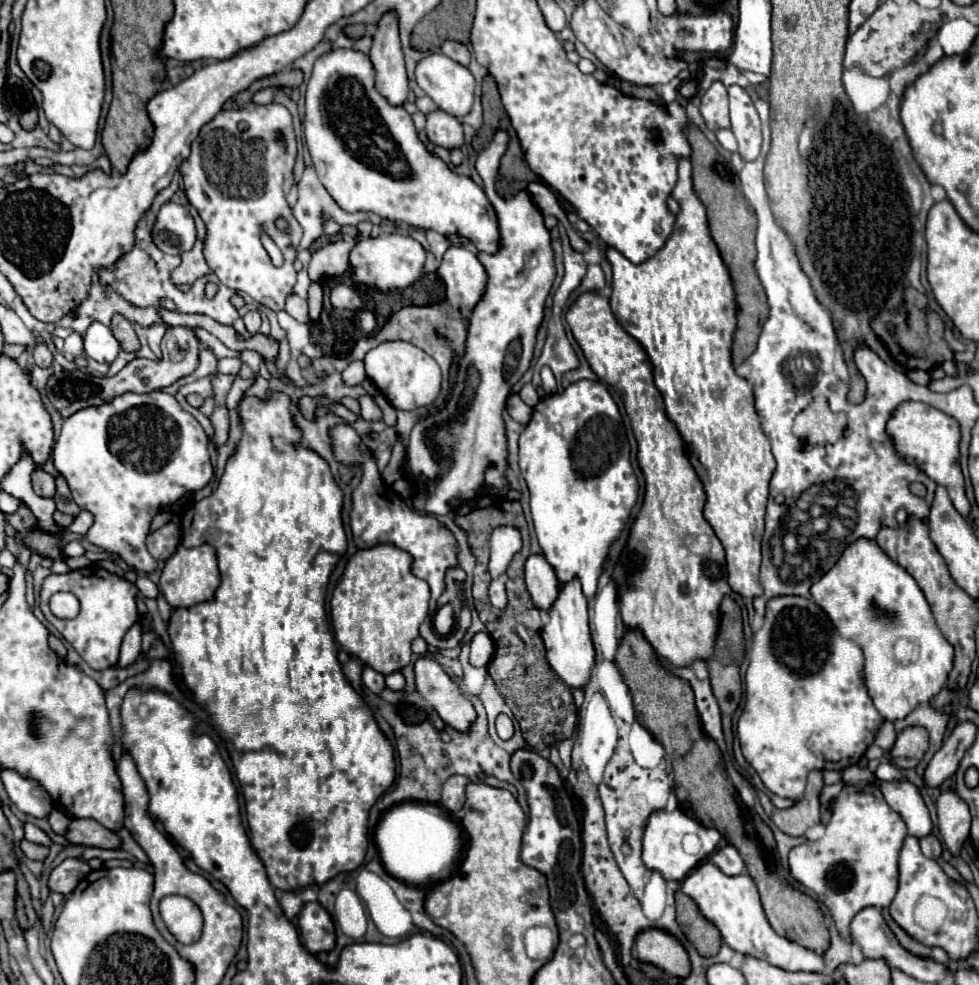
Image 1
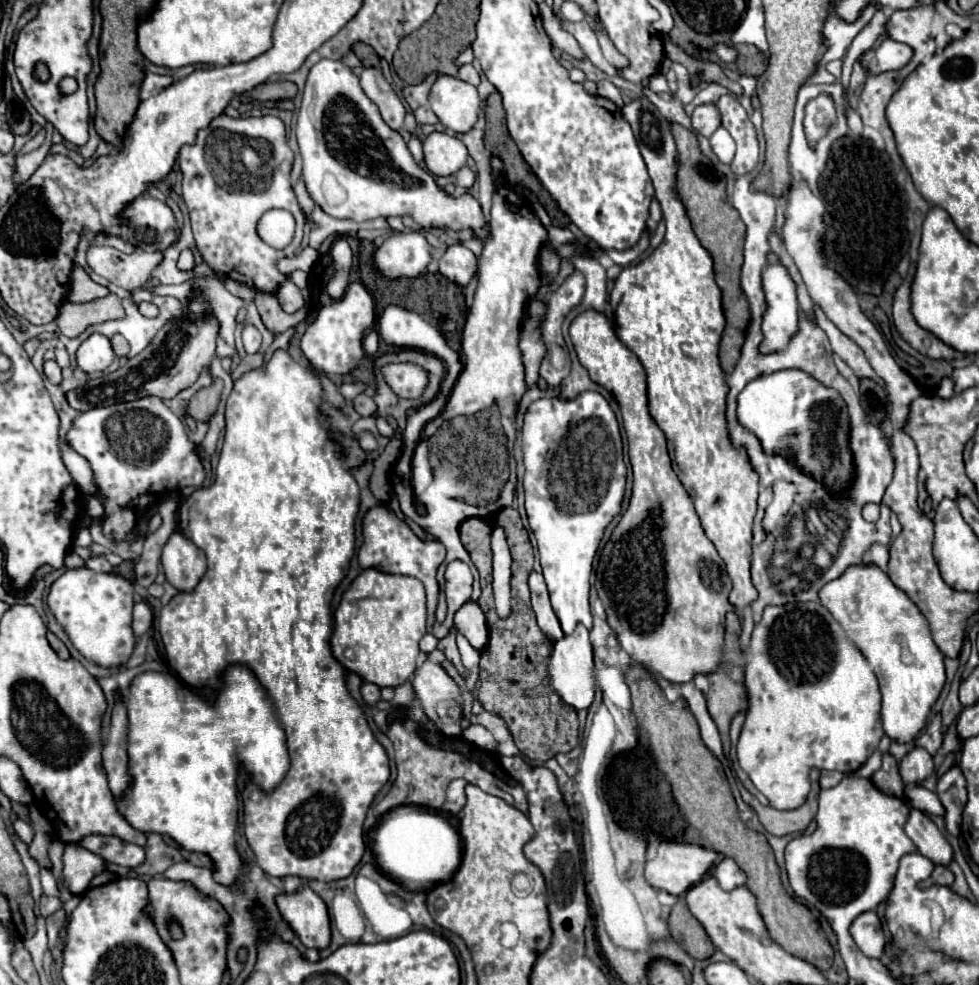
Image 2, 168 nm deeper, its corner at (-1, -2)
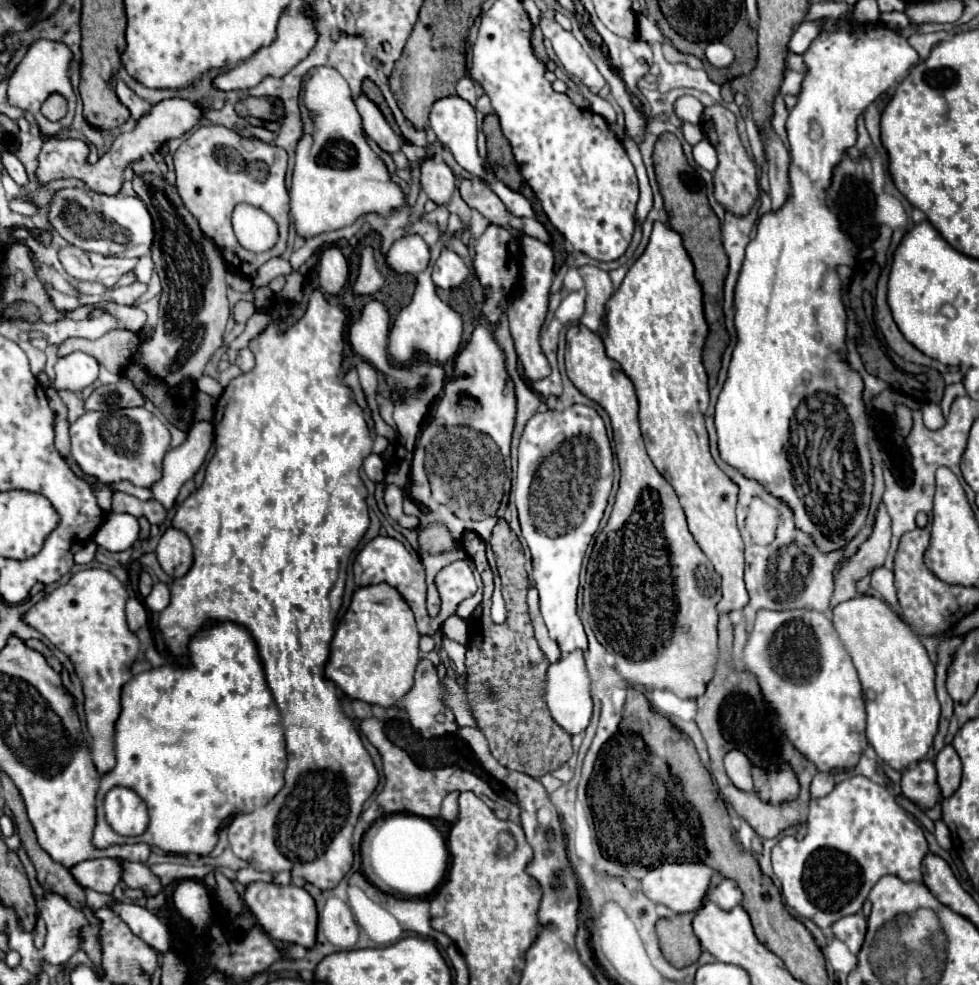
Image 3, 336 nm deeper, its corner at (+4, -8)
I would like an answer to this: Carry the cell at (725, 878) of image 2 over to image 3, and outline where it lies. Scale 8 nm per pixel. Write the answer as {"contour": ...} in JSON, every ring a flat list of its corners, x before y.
{"contour":[[722,879,722,883,708,893,708,899,714,901,720,909,730,911,732,907,740,905,740,901,742,901,742,891,736,887,734,881]]}

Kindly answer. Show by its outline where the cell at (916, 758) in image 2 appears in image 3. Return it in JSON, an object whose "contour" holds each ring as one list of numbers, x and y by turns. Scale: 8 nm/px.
{"contour":[[924,759,918,765,912,765,906,771,902,771,900,789,902,795,920,809,934,807,936,801,940,799,940,787,936,781,934,763]]}

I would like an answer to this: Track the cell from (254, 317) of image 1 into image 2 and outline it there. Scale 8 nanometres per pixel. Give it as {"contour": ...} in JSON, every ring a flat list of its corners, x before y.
{"contour":[[247,323,245,329,243,329,243,345,245,345,245,351,247,351,249,355,253,355,253,353,259,351,261,333,259,333,251,323]]}

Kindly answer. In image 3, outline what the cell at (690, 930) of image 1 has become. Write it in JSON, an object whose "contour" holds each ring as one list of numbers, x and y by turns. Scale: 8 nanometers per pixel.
{"contour":[[680,913,656,923,660,949,666,961,678,969,692,965,702,953,700,941,692,931,692,919,694,913]]}

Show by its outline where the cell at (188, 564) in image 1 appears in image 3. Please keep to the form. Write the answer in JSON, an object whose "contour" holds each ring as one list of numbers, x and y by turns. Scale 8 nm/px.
{"contour":[[168,527,164,535,160,537,156,557,160,567,170,575,170,577,182,577,188,573,192,567,192,543,184,531,176,527]]}

